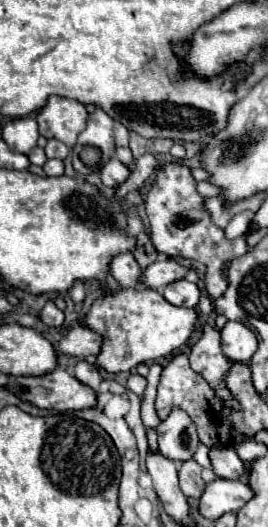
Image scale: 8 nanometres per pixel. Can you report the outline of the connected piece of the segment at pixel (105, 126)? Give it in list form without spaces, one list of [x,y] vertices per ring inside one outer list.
[[[97,109],[93,115],[89,115],[85,131],[79,135],[77,145],[73,147],[71,159],[73,159],[73,169],[83,175],[83,163],[79,159],[79,151],[83,145],[95,145],[101,149],[101,163],[107,163],[113,153],[115,153],[115,139],[113,139],[113,119]]]

